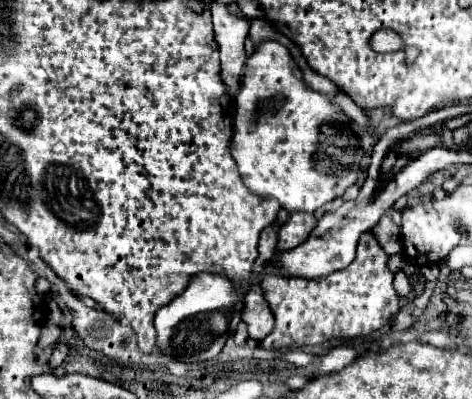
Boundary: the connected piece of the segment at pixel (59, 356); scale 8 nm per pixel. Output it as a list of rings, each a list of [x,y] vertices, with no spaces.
[[[58,343],[58,345],[54,347],[52,359],[50,359],[50,367],[52,367],[52,369],[58,367],[58,365],[66,359],[66,355],[68,355],[68,345],[66,345],[66,343]]]

